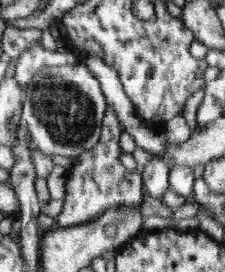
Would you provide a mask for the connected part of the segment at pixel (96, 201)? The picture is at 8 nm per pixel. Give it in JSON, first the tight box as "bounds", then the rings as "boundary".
{"bounds":[57,105,145,228],"boundary":[[[109,105],[104,117],[99,143],[93,149],[82,151],[80,157],[77,157],[78,164],[67,170],[64,205],[57,216],[59,227],[68,228],[86,224],[99,218],[111,208],[144,205],[145,193],[143,193],[142,172],[130,172],[119,161],[119,155],[122,153],[120,139],[124,134],[123,125],[115,108]]]}

